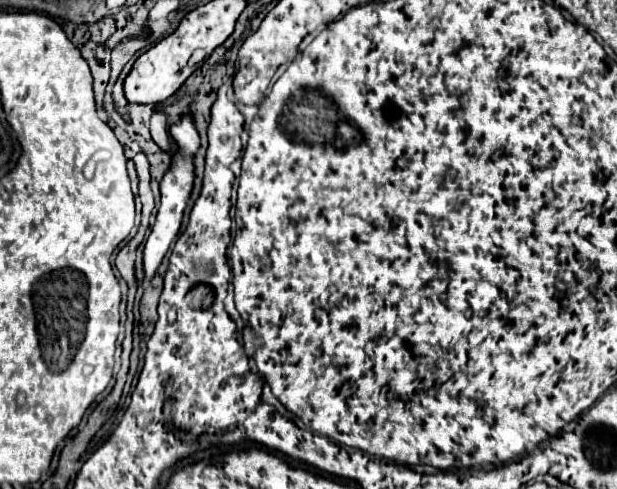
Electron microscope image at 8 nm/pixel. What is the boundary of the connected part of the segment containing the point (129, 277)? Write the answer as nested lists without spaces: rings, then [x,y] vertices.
[[[140,224],[138,234],[124,246],[124,250],[120,250],[120,254],[116,258],[116,268],[120,270],[120,274],[124,276],[124,280],[128,284],[128,296],[130,298],[136,294],[136,288],[138,288],[134,264],[136,264],[136,248],[138,248],[140,242],[142,242],[142,224]]]

